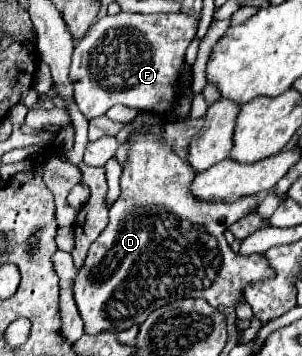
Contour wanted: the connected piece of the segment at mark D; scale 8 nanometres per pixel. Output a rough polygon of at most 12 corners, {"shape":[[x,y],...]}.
{"shape":[[132,133],[74,299],[90,335],[184,297],[236,309],[274,277],[194,171]]}

